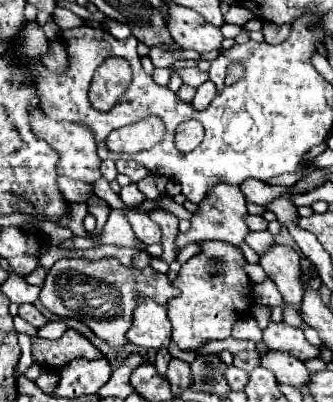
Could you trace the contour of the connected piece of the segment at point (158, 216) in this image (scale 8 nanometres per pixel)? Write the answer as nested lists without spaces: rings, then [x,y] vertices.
[[[154,210],[150,214],[150,218],[162,228],[162,246],[164,246],[164,254],[162,260],[164,262],[172,262],[176,260],[178,252],[176,252],[176,236],[178,236],[178,218],[166,210]]]

